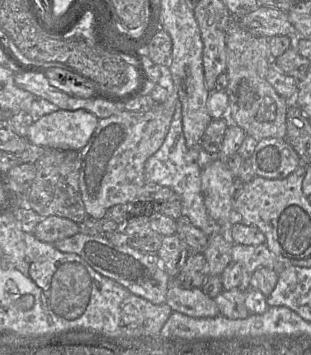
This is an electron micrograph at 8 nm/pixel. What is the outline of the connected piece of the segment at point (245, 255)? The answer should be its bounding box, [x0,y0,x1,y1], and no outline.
[231,244,281,277]

